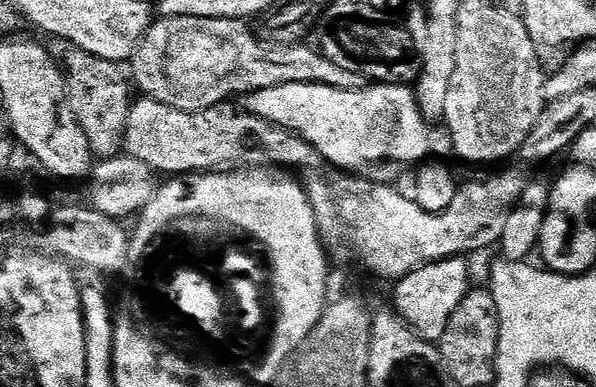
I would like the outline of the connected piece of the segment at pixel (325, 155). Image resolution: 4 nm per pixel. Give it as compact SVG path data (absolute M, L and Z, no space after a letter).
M289 82L280 86L273 86L270 89L258 90L257 93L249 95L248 105L249 113L254 114L258 118L263 118L265 122L270 122L273 126L279 126L284 130L290 131L292 134L298 135L310 147L318 153L329 165L335 168L341 168L346 172L370 172L373 166L382 166L385 162L395 162L398 166L414 166L425 163L426 158L434 150L434 130L426 123L426 118L422 115L422 110L418 107L418 98L410 91L411 87L406 84L370 84L364 90L345 90L344 88L328 88L324 84L316 84L315 82Z

